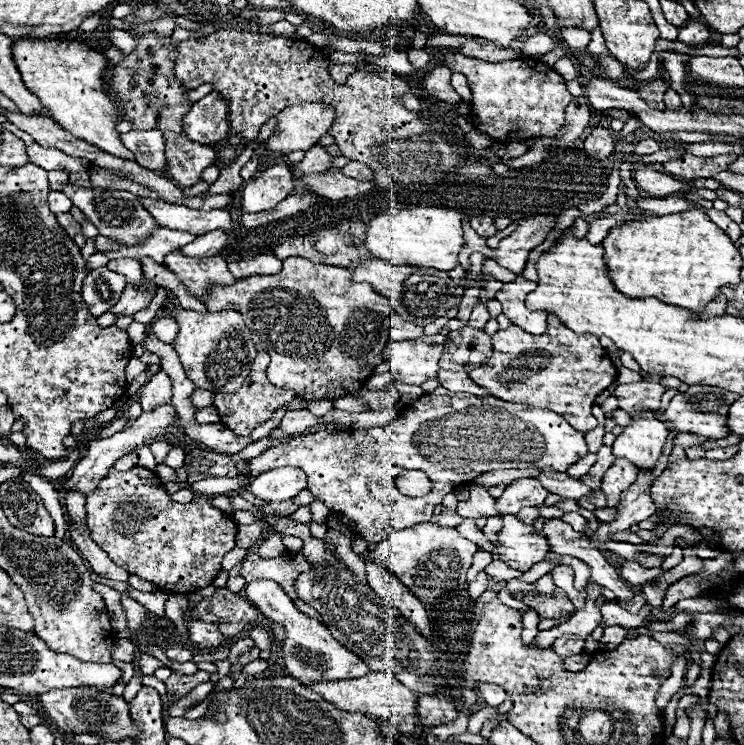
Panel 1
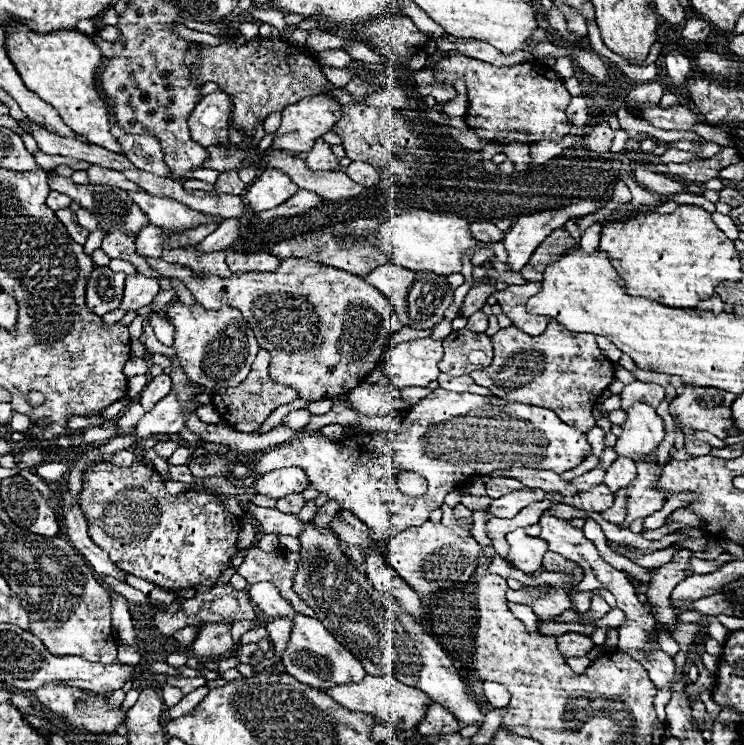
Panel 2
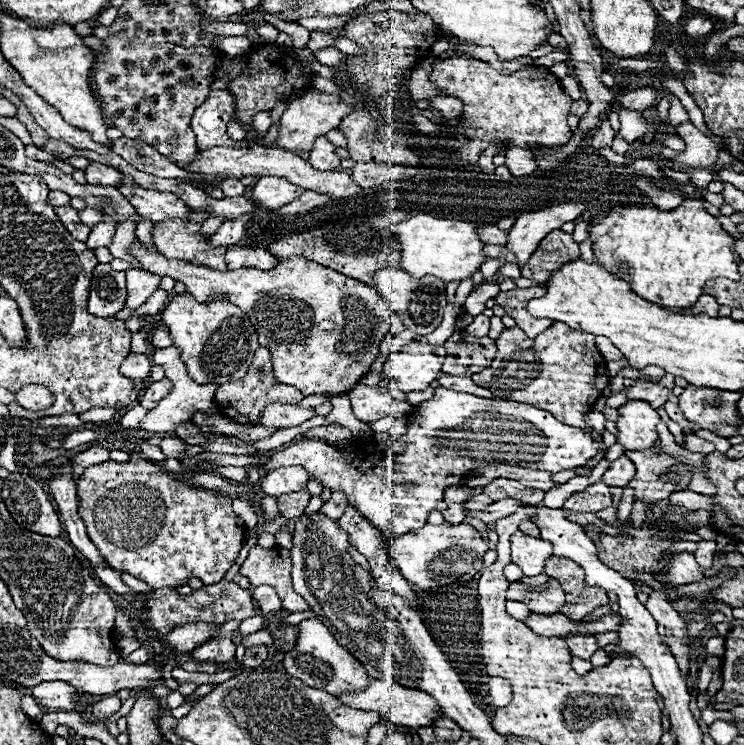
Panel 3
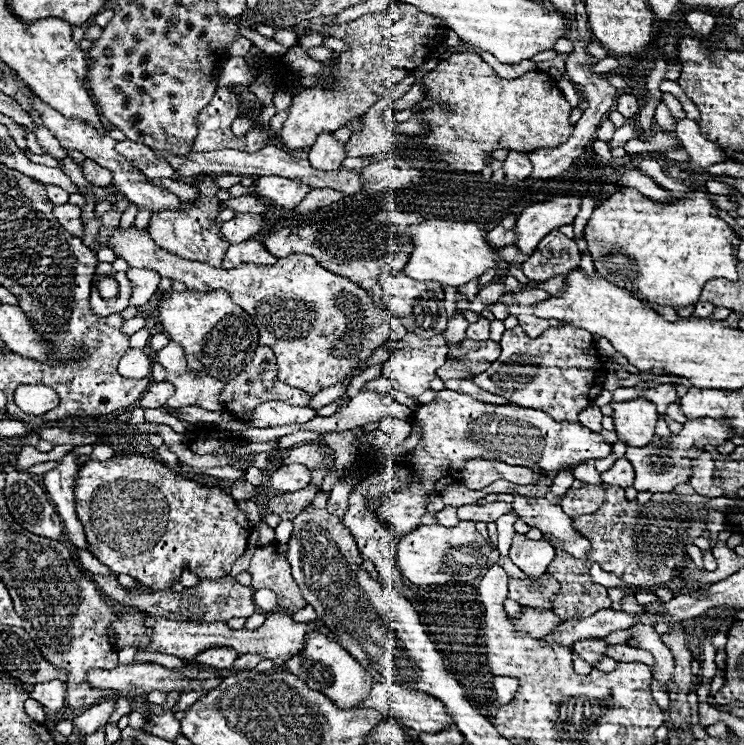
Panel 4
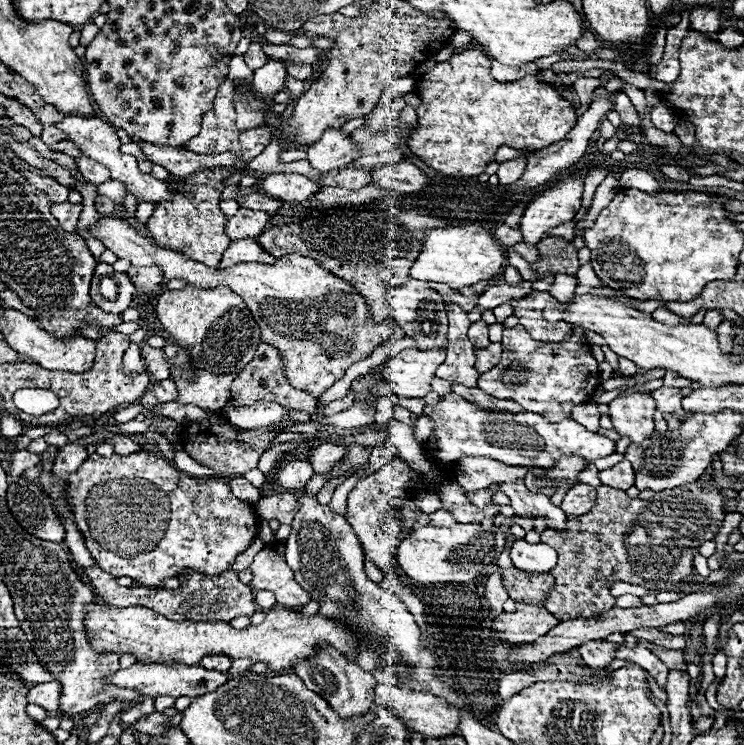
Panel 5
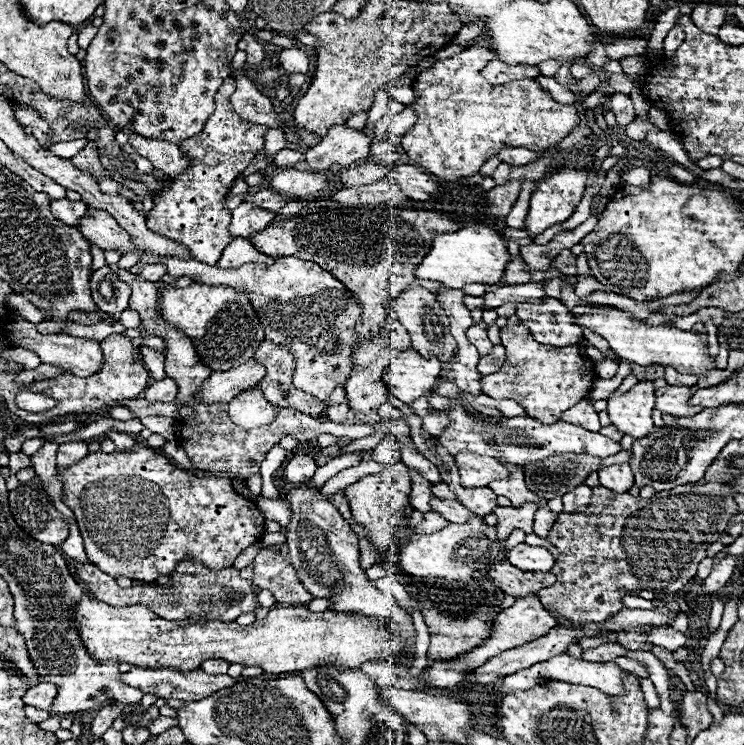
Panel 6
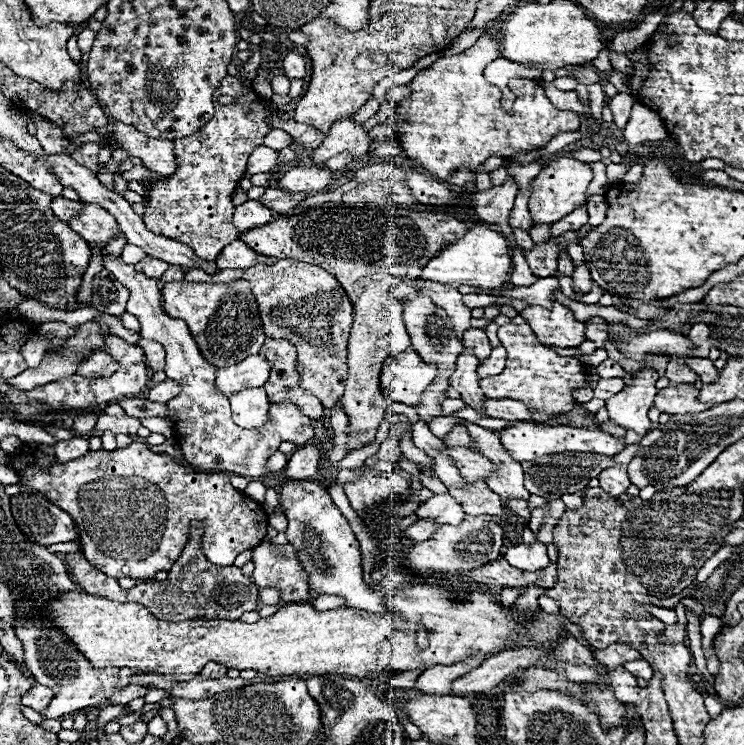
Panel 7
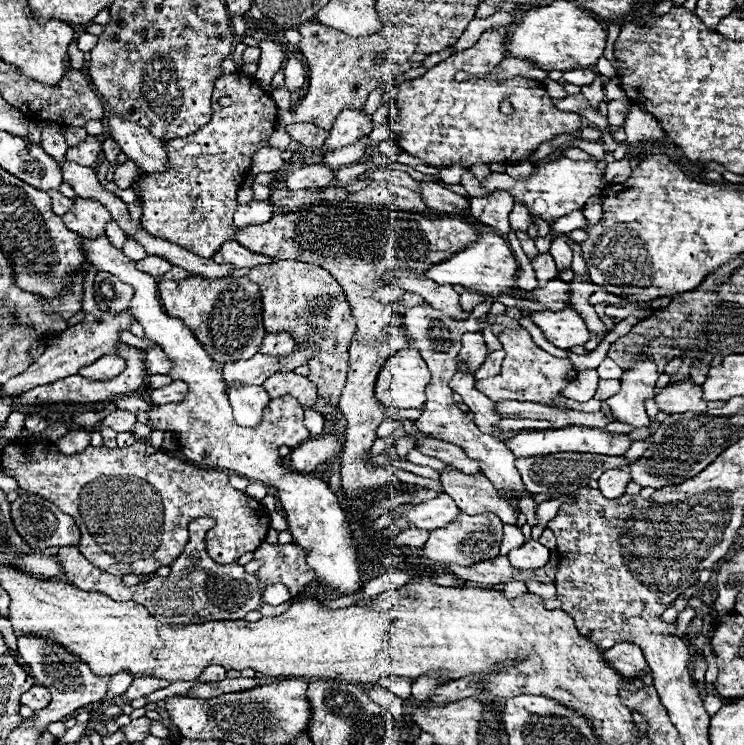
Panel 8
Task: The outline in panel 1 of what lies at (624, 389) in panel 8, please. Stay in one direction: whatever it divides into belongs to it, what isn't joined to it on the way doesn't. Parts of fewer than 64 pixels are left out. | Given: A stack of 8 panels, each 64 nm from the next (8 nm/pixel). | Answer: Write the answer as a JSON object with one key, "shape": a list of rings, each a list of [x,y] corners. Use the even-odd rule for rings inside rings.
{"shape":[[[640,406],[638,412],[630,416],[632,422],[624,426],[624,432],[616,438],[612,452],[616,458],[626,458],[638,468],[654,468],[668,436],[666,424],[660,422],[654,412]]]}

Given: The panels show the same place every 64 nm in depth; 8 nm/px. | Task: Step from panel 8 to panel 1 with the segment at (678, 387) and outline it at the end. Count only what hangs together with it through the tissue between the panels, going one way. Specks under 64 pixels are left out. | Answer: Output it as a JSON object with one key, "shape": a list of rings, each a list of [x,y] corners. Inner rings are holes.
{"shape":[[[640,380],[632,384],[620,384],[612,396],[618,398],[620,408],[626,412],[636,412],[636,404],[642,404],[654,412],[660,408],[660,398],[664,392],[666,388],[662,384]]]}

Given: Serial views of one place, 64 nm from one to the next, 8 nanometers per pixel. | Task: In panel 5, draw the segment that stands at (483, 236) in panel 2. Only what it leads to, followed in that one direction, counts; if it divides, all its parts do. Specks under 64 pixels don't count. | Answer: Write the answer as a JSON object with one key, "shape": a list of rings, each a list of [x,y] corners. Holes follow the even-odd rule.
{"shape":[[[502,224],[502,226],[494,232],[494,238],[498,238],[504,248],[510,248],[510,246],[514,246],[514,244],[524,242],[522,232],[520,232],[520,230],[514,230],[514,228],[506,226],[506,224]]]}

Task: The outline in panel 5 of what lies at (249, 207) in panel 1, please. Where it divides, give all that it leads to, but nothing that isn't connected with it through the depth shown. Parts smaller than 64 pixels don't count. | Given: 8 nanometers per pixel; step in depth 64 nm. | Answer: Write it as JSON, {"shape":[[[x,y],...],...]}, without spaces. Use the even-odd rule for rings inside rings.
{"shape":[[[280,172],[280,174],[270,174],[262,182],[262,190],[268,196],[278,196],[278,200],[282,200],[282,202],[300,204],[300,202],[308,200],[310,196],[314,196],[314,192],[318,192],[320,186],[318,186],[318,182],[314,182],[302,174]]]}

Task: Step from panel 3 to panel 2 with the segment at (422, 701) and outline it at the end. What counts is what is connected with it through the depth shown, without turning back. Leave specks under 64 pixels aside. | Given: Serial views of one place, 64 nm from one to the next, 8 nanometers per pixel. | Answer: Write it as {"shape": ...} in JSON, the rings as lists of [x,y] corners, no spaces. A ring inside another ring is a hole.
{"shape":[[[366,676],[362,680],[362,684],[344,684],[344,686],[330,688],[326,692],[338,704],[342,704],[344,708],[348,708],[352,712],[366,712],[366,714],[372,714],[372,716],[380,718],[382,722],[390,722],[390,724],[400,726],[400,728],[418,726],[424,720],[426,710],[432,702],[424,692],[398,682],[396,676]]]}

